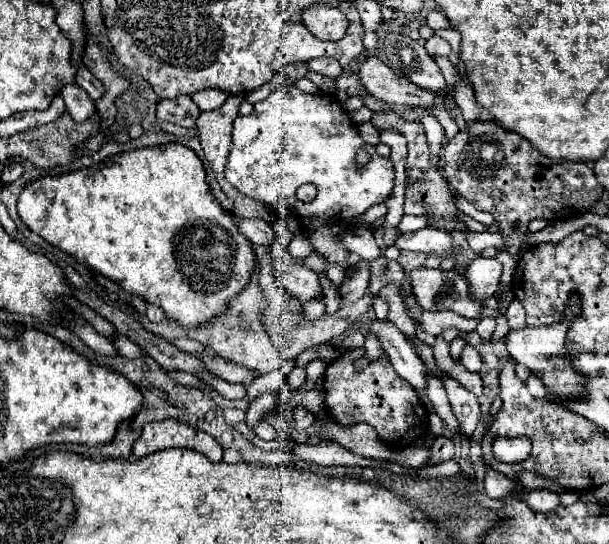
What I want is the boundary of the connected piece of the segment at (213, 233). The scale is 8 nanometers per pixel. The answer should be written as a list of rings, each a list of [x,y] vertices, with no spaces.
[[[177,142],[175,144],[163,144],[163,146],[129,150],[129,152],[123,152],[123,154],[115,154],[115,156],[111,156],[109,160],[105,160],[105,162],[101,162],[97,166],[79,168],[79,170],[67,172],[67,174],[37,178],[37,180],[29,182],[21,190],[21,196],[17,198],[17,212],[19,212],[21,220],[25,222],[25,226],[33,234],[39,234],[41,238],[45,238],[55,248],[71,254],[79,264],[91,266],[93,270],[101,272],[103,276],[115,280],[127,292],[133,292],[133,294],[137,294],[141,298],[145,298],[147,302],[157,304],[169,318],[177,320],[185,328],[197,328],[197,324],[203,324],[203,322],[215,318],[217,314],[225,312],[229,300],[233,296],[237,296],[245,288],[245,284],[249,284],[251,256],[255,256],[251,242],[245,240],[245,236],[241,236],[241,232],[237,232],[237,224],[235,224],[233,216],[227,210],[223,210],[219,206],[219,202],[213,198],[213,194],[211,194],[211,190],[207,186],[205,168],[203,168],[203,162],[199,160],[199,156],[193,150],[189,150],[187,146],[177,144]]]

